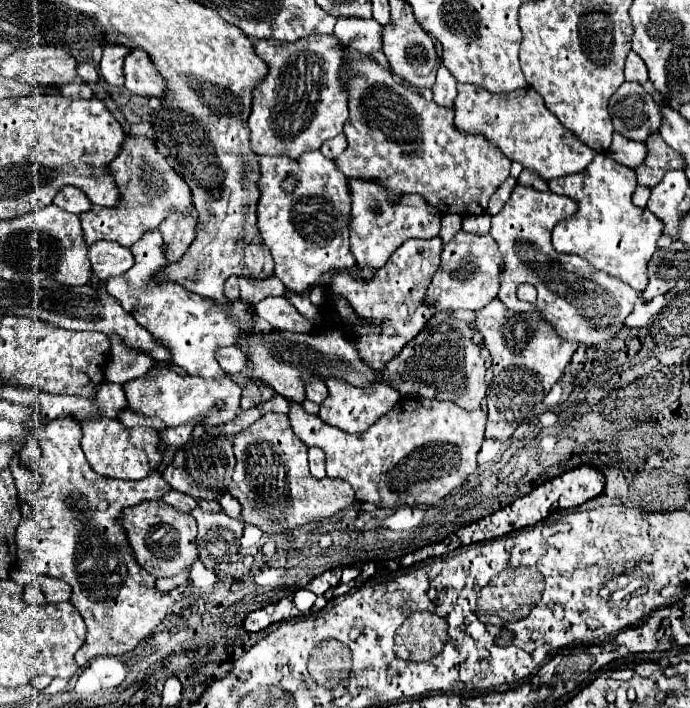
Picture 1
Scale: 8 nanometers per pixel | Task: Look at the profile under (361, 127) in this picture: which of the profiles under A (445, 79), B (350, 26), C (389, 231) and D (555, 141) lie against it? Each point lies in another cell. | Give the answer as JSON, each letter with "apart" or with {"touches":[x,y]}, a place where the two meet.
{"A":{"touches":[442,106]},"B":{"touches":[359,52]},"C":{"touches":[401,197]},"D":{"touches":[481,134]}}

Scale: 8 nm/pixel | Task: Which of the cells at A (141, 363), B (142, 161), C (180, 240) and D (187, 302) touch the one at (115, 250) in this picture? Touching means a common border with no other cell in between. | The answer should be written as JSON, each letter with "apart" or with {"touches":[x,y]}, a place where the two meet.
{"A":"apart","B":{"touches":[110,240]},"C":"apart","D":{"touches":[126,270]}}

